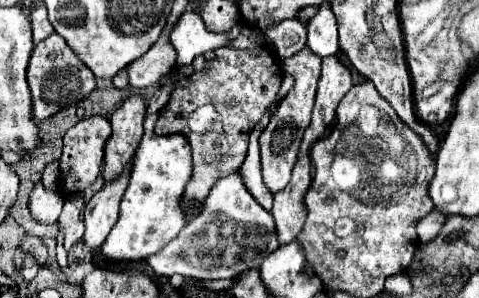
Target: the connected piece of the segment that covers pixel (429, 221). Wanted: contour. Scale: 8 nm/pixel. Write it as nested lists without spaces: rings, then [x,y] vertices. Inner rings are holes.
[[[432,211],[430,215],[426,215],[420,223],[418,223],[418,237],[422,243],[428,243],[440,229],[444,223],[444,215],[438,215],[436,211]]]

